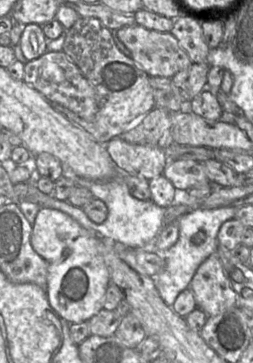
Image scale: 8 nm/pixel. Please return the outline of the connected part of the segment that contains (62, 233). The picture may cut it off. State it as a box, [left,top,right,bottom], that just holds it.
[32,207,111,324]

